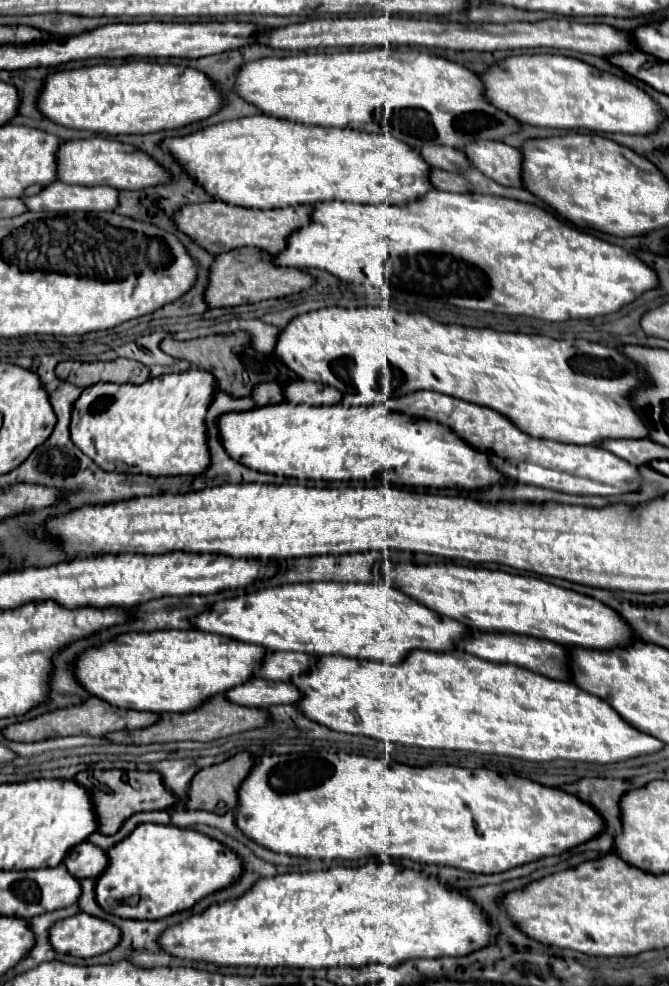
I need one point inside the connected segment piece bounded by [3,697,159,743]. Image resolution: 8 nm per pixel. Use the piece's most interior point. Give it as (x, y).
(94, 717)

